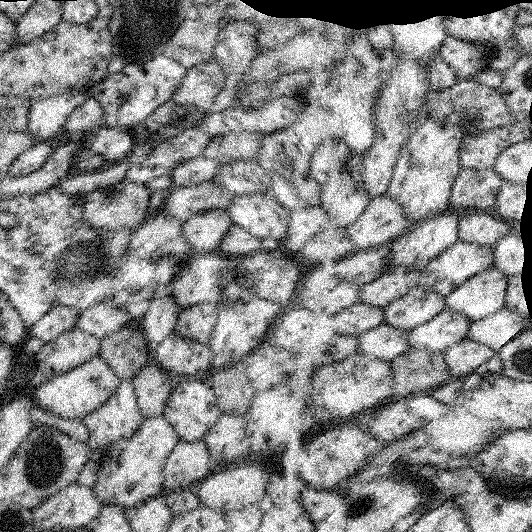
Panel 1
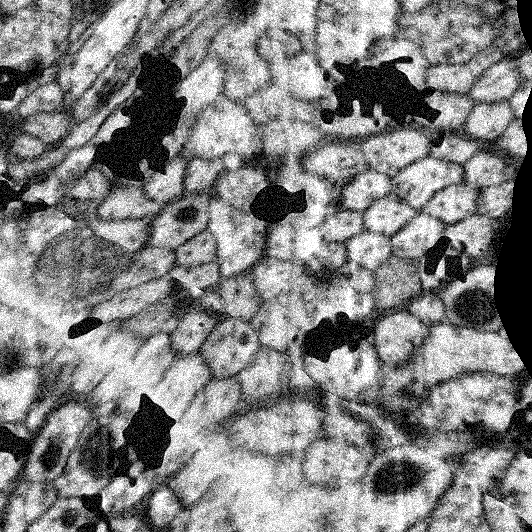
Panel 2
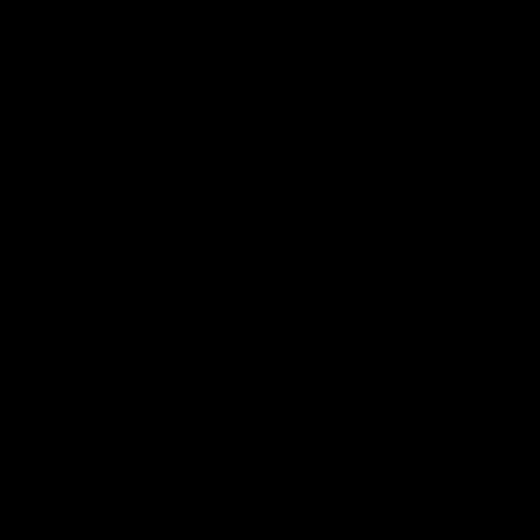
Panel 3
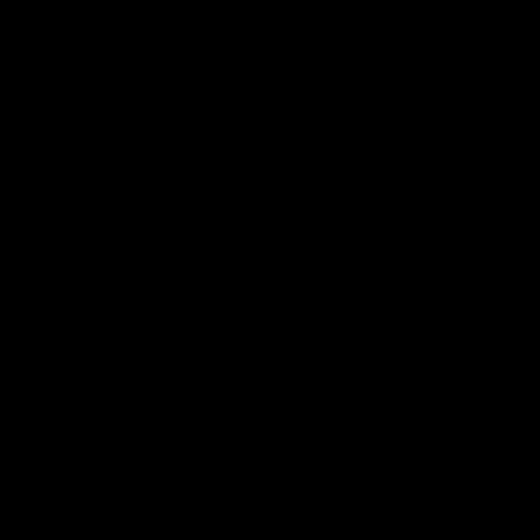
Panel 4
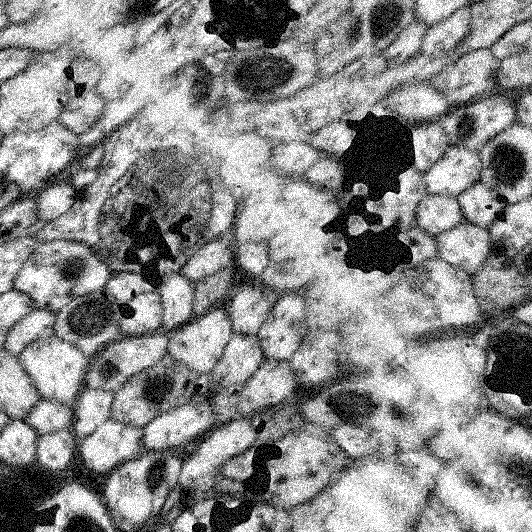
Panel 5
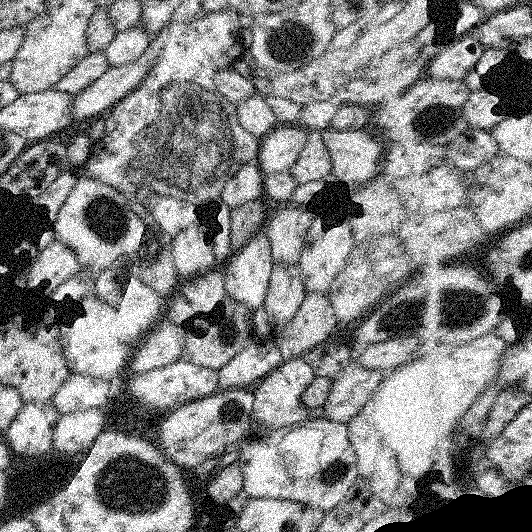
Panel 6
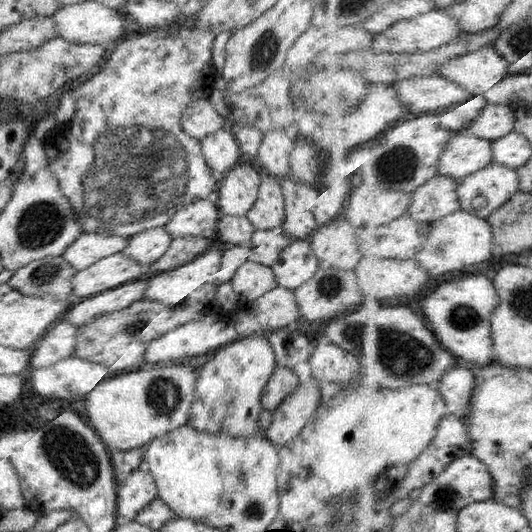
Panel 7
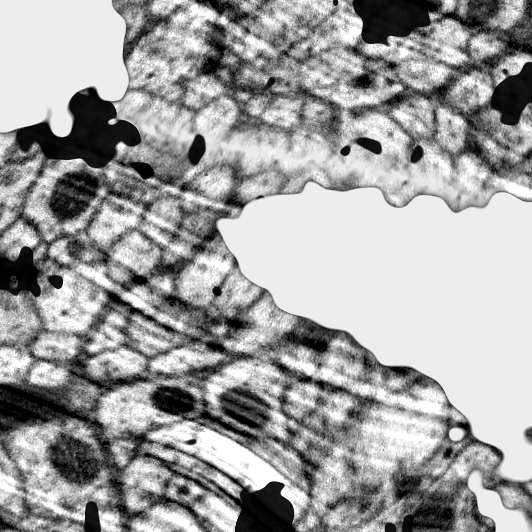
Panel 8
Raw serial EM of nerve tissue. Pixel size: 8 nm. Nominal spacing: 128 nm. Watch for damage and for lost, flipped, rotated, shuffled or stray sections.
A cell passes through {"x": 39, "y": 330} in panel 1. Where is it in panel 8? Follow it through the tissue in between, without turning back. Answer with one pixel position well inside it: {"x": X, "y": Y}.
{"x": 118, "y": 214}

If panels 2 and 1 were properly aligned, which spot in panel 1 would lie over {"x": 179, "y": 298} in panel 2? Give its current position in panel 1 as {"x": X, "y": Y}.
{"x": 145, "y": 339}

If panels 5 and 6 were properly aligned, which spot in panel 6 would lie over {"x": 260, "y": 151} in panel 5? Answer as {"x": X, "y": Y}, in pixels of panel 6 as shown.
{"x": 288, "y": 110}

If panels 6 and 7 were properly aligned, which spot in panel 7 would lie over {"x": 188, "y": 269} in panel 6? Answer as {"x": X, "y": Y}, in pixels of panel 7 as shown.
{"x": 84, "y": 287}

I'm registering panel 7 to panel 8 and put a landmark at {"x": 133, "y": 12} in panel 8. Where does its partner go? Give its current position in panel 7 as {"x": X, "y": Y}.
{"x": 113, "y": 16}

